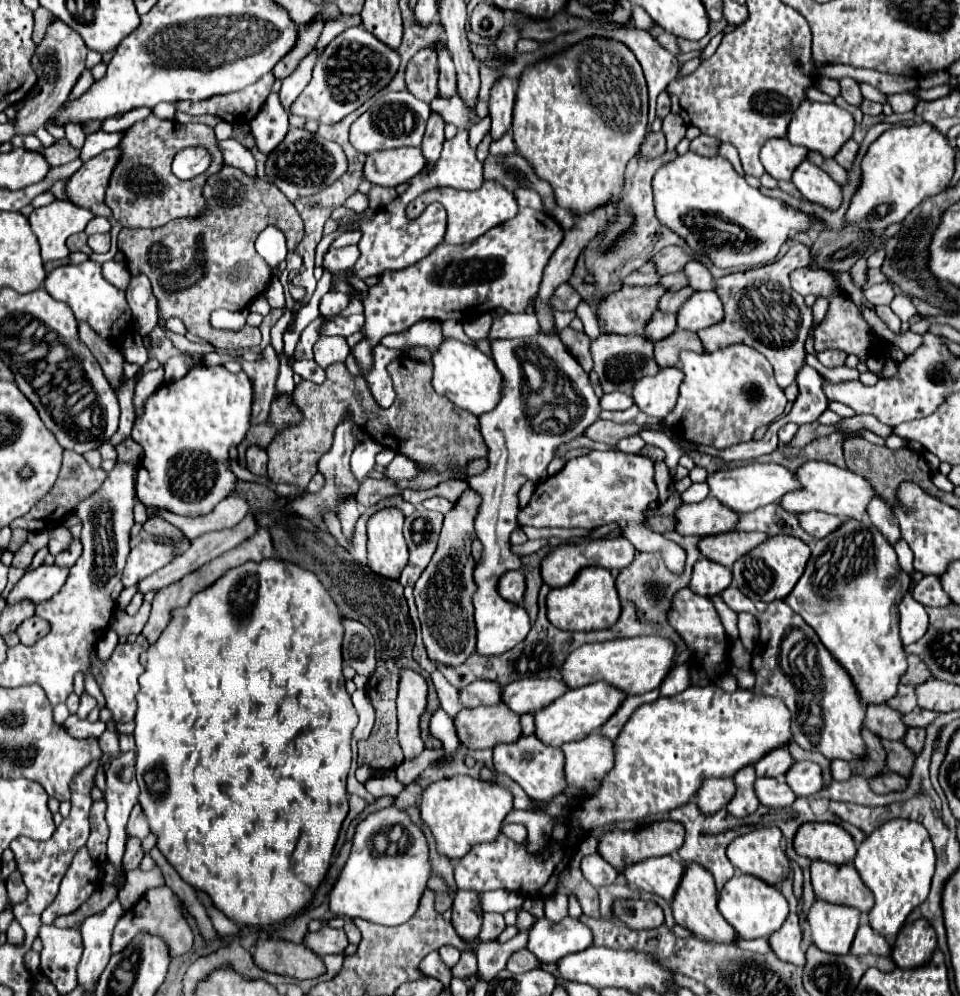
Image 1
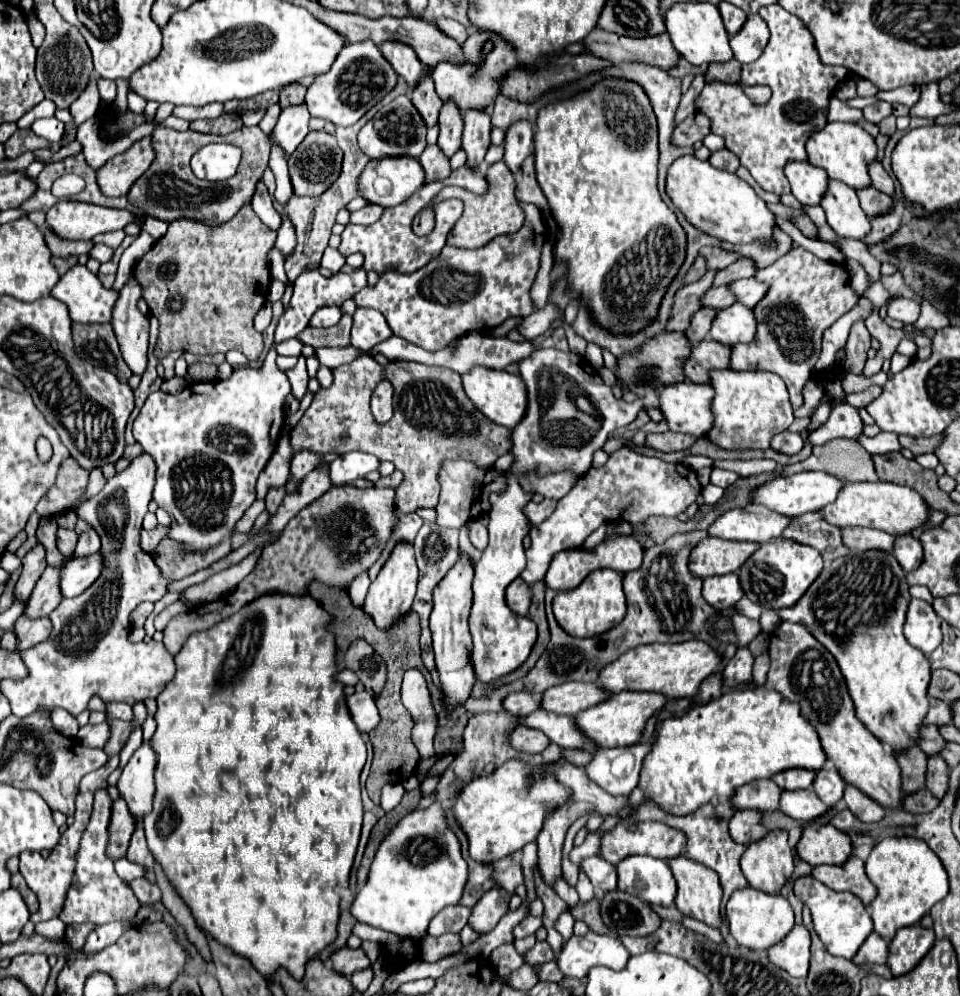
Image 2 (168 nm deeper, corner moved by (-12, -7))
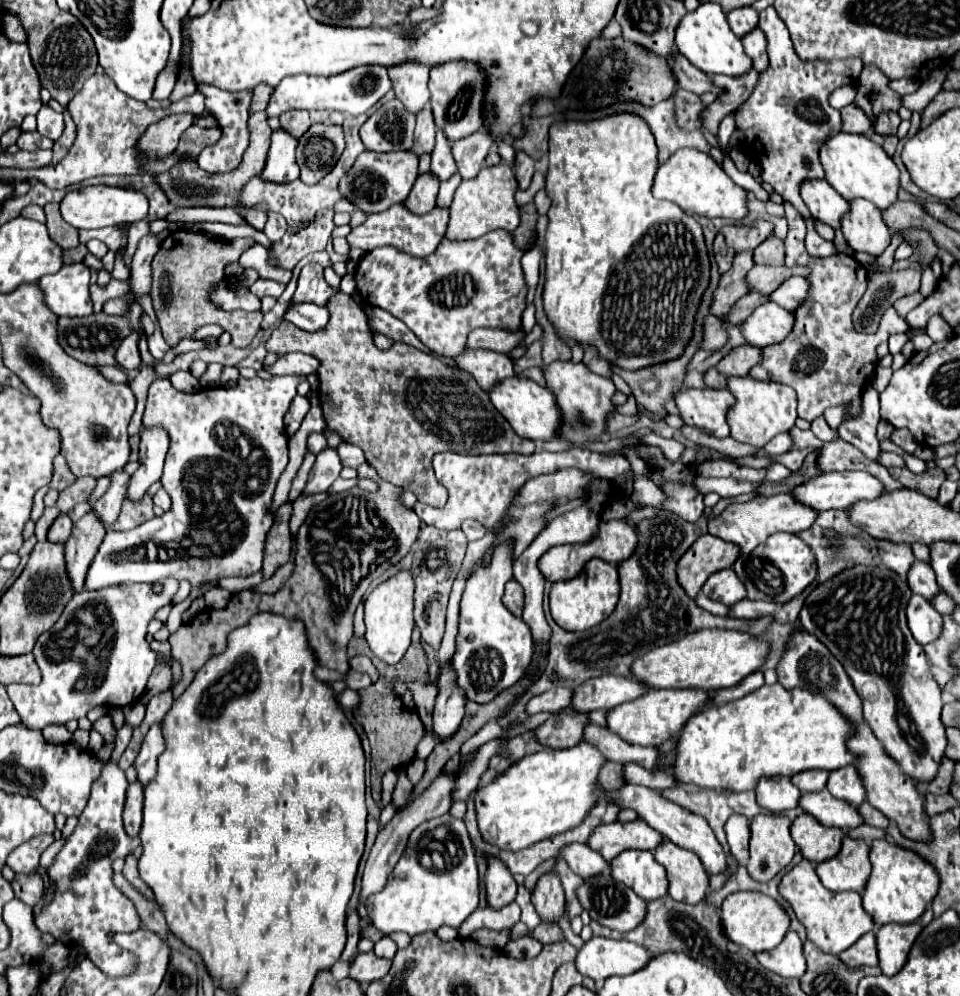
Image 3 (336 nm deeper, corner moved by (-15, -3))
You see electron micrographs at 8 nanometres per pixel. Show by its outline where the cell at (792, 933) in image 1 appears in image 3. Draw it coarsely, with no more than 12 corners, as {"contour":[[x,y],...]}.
{"contour":[[790,930],[776,948],[756,954],[786,978],[806,972],[802,940]]}

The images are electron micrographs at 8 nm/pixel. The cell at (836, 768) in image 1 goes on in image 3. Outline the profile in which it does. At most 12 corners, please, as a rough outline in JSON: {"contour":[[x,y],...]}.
{"contour":[[868,802],[860,804],[860,816],[866,824],[888,828],[888,820]]}

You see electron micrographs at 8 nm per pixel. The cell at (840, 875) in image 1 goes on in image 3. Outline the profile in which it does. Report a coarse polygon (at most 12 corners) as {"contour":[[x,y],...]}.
{"contour":[[844,838],[836,858],[816,866],[832,892],[862,894],[870,878],[864,840]]}

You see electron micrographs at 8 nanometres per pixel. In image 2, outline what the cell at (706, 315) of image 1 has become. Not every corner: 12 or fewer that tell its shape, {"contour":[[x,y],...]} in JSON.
{"contour":[[739,302],[719,310],[713,340],[729,346],[753,342],[757,320]]}

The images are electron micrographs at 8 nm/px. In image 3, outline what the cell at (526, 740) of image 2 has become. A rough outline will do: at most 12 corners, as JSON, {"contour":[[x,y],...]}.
{"contour":[[554,714],[534,730],[548,748],[582,742],[584,714]]}

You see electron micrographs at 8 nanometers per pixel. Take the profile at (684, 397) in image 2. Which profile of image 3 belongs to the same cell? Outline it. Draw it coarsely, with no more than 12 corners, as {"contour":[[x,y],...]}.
{"contour":[[684,388],[674,400],[688,426],[730,434],[728,390]]}

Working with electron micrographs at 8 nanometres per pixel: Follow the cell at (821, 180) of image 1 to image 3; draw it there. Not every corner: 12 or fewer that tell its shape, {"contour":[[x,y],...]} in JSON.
{"contour":[[862,198],[850,200],[840,220],[856,252],[880,256],[890,230],[880,210]]}

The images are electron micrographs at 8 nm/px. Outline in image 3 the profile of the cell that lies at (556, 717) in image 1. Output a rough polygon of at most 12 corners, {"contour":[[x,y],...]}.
{"contour":[[646,690],[606,712],[628,744],[660,746],[708,702],[696,690]]}

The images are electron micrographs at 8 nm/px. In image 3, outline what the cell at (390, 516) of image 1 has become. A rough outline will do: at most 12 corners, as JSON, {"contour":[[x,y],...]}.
{"contour":[[400,570],[366,598],[366,640],[396,664],[414,628],[414,580]]}

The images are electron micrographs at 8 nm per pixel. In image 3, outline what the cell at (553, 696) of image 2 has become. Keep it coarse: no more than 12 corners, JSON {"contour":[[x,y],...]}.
{"contour":[[598,676],[580,684],[572,708],[610,710],[638,698],[644,684],[624,676]]}

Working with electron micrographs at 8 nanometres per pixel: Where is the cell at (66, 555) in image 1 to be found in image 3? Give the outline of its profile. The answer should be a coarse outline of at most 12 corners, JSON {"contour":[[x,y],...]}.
{"contour":[[114,472],[108,492],[92,504],[92,512],[112,528],[118,520],[128,474]]}

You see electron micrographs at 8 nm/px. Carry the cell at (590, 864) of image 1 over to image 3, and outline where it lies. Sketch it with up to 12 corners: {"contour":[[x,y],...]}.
{"contour":[[588,844],[560,850],[572,872],[594,878],[610,870]]}

